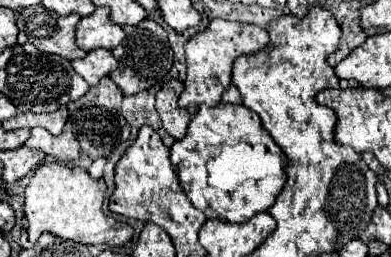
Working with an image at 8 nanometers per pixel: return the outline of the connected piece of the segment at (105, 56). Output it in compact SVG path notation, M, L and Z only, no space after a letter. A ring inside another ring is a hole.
M95 49L87 53L87 57L73 61L73 69L77 71L77 75L81 75L89 85L97 85L99 79L115 71L117 65L117 59L107 49Z

